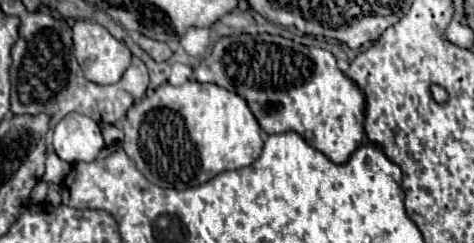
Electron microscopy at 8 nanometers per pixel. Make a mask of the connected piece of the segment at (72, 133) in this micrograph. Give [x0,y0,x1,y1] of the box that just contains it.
[54,114,102,162]

